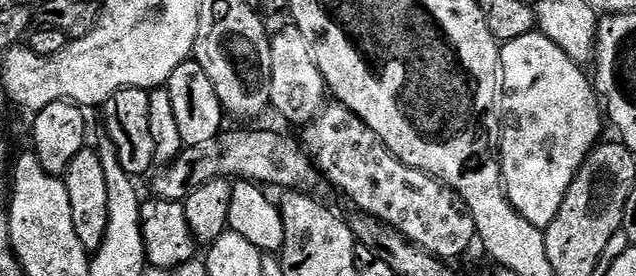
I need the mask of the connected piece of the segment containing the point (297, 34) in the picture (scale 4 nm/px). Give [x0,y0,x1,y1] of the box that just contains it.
[270,24,327,128]

